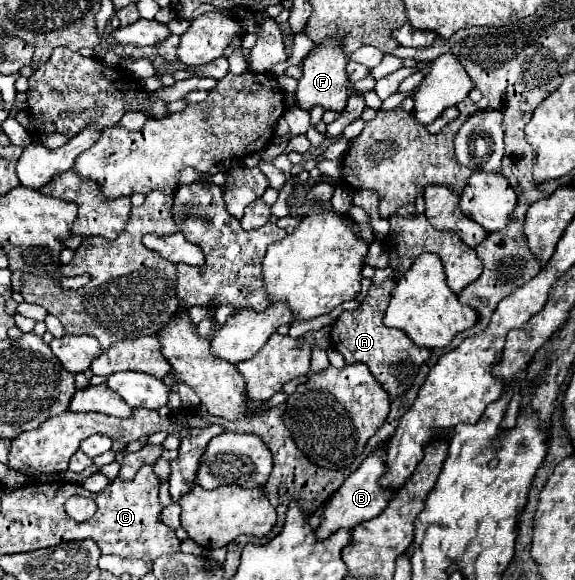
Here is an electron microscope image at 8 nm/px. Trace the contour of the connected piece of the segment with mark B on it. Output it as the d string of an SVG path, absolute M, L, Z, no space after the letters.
M378 447L378 451L374 451L374 455L370 455L346 481L344 485L334 493L334 497L324 505L324 511L320 515L320 523L316 529L316 539L324 541L328 539L332 533L340 531L340 529L352 529L362 521L374 519L376 515L380 515L380 511L388 505L388 501L394 497L394 491L390 489L382 489L378 485L380 477L386 473L386 461L384 461L384 447Z

